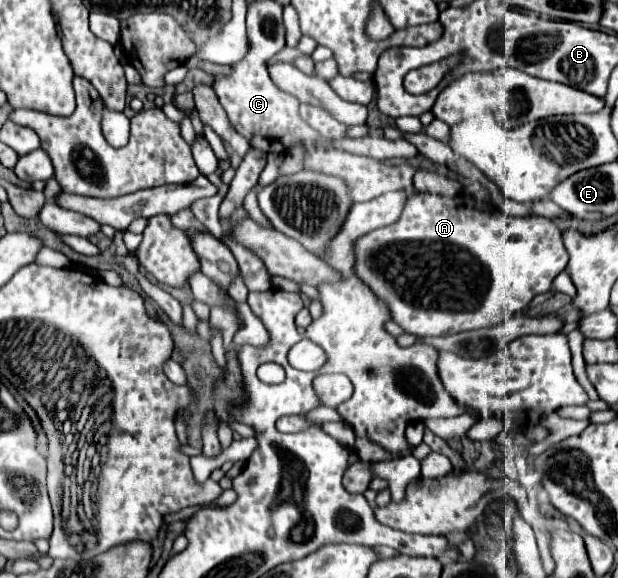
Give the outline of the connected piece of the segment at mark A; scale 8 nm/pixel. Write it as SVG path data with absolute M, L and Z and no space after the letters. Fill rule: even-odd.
M413 191L395 223L375 229L355 241L355 275L387 307L391 321L399 325L397 327L395 323L387 321L387 333L393 337L401 335L403 331L417 337L435 337L491 327L527 307L535 295L551 289L553 279L567 267L569 261L561 241L561 231L555 221L539 215L509 217L495 205L478 205L484 203L487 202L469 195L445 197L427 191Z

